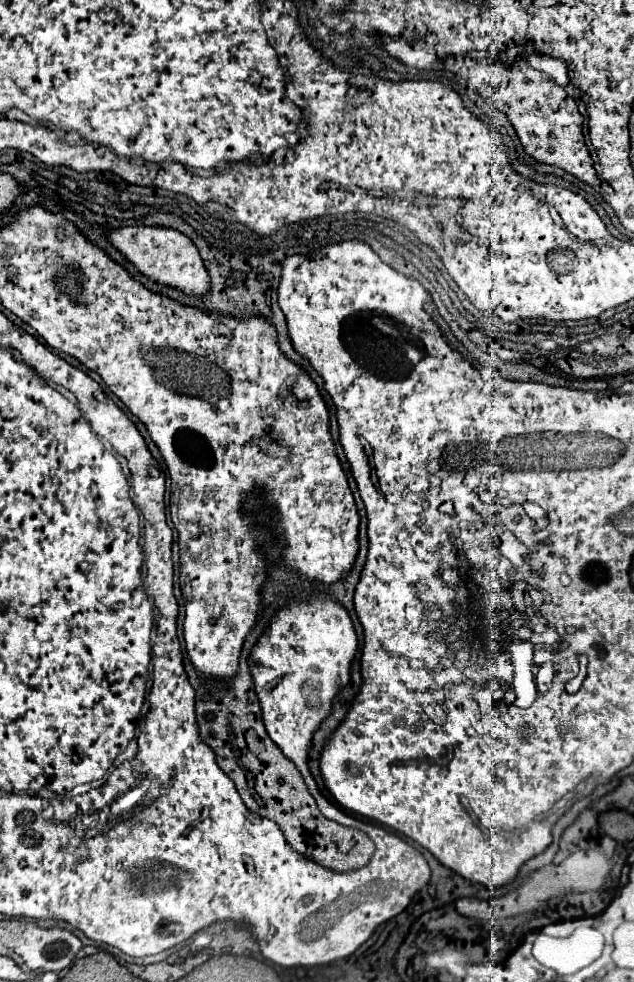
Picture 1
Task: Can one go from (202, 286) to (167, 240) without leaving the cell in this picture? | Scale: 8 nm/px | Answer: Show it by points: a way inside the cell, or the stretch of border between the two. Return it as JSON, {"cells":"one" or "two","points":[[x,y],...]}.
{"cells":"one","points":[[181,279]]}

